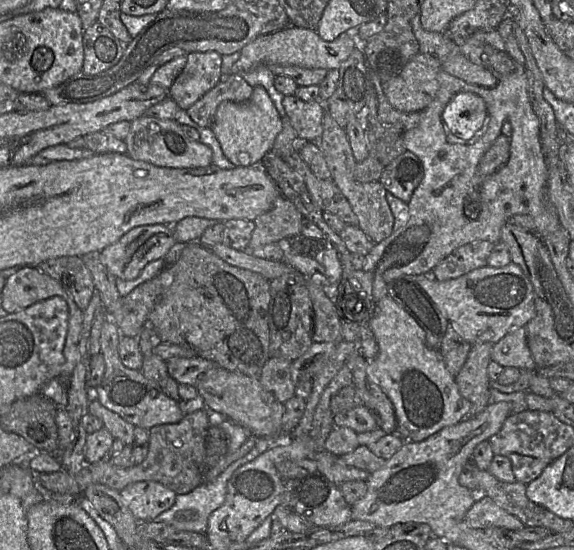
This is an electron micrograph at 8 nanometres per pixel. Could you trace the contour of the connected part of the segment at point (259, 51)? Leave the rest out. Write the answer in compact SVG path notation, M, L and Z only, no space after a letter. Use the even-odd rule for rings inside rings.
M291 25L276 32L260 35L240 50L239 59L231 68L231 75L245 73L257 66L273 64L294 65L309 69L339 69L341 64L356 49L355 45L358 43L357 31L358 27L350 28L333 41L324 41L315 31Z

